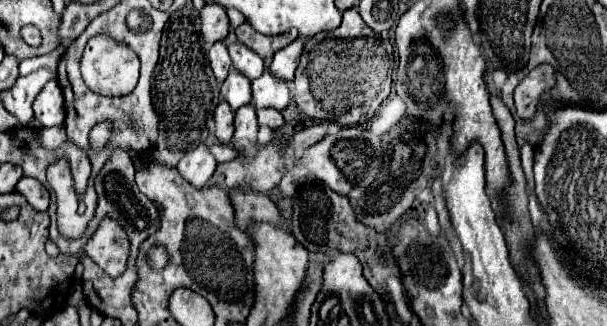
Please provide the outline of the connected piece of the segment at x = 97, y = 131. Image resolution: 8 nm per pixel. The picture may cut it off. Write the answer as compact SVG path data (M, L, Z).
M110 120L96 124L90 130L90 148L96 150L96 152L102 150L110 142L110 136L112 136L112 122Z

